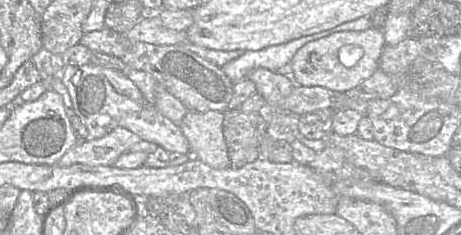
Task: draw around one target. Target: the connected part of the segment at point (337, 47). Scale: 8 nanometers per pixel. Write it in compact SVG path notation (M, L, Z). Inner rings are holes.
M370 27L364 31L341 31L311 41L294 55L286 72L295 84L345 92L369 78L379 68L379 59L385 46L382 28Z

